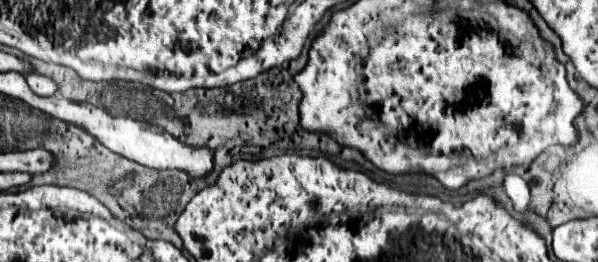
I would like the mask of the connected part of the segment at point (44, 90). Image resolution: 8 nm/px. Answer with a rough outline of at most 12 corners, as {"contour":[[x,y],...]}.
{"contour":[[28,74],[26,82],[38,96],[54,96],[56,84],[46,76]]}

